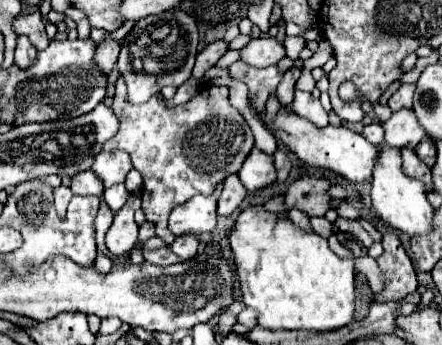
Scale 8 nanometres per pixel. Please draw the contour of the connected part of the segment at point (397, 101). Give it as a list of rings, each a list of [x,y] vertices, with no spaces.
[[[400,85],[400,89],[388,99],[388,105],[392,111],[398,111],[402,107],[412,107],[412,95],[414,95],[414,85]]]

